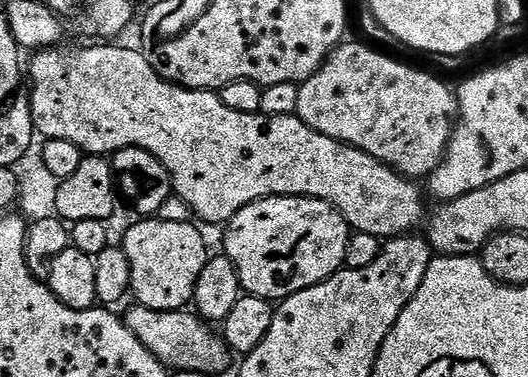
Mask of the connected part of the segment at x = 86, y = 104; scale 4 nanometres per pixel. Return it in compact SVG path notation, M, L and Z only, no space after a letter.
M91 44L88 45L91 46L88 50L52 48L36 53L32 57L35 59L31 62L31 90L29 89L31 115L33 116L36 131L44 139L64 138L69 140L69 144L77 144L77 148L81 148L91 156L111 156L114 155L115 151L124 150L130 146L136 146L153 156L157 156L157 160L161 160L161 164L165 164L165 168L169 172L174 197L185 200L185 204L189 204L192 215L196 219L200 218L200 220L198 219L200 223L220 222L220 224L226 224L230 222L233 216L237 216L237 212L241 212L241 208L245 208L262 198L274 198L276 196L316 198L326 202L328 206L333 207L343 217L344 222L351 227L352 231L371 233L380 240L390 240L406 235L408 232L414 231L411 229L422 220L424 191L420 187L419 191L415 187L418 185L412 179L403 177L392 166L379 162L373 156L361 152L355 146L347 146L344 142L338 142L313 128L309 128L295 114L269 116L268 114L260 113L233 112L229 108L225 108L225 104L219 99L218 93L210 90L184 90L182 86L166 82L153 68L153 64L149 64L149 60L143 55L142 49L130 50L127 46L115 45L119 44Z

